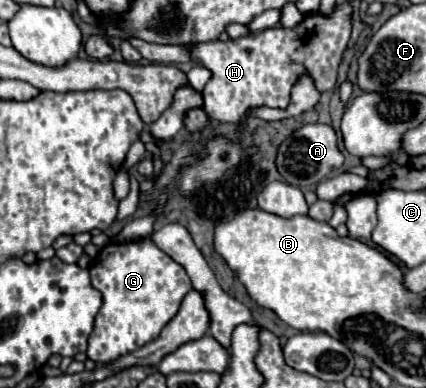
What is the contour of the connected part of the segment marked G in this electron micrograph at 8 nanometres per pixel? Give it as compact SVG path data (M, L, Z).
M148 237L140 241L128 241L128 243L108 243L100 249L96 259L90 265L90 277L92 285L102 293L102 307L96 315L94 331L88 341L88 359L94 363L112 363L122 355L128 355L142 345L156 339L162 331L162 327L176 315L180 309L180 303L184 295L192 289L190 277L186 275L184 267L176 263L172 257L168 257L164 251L160 251Z

